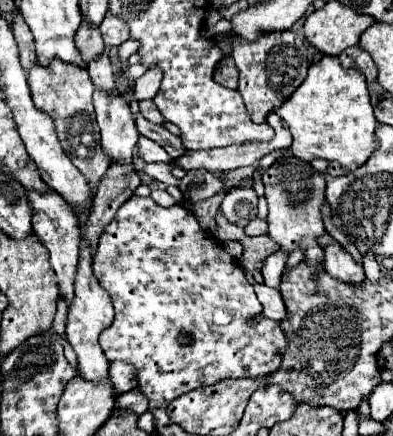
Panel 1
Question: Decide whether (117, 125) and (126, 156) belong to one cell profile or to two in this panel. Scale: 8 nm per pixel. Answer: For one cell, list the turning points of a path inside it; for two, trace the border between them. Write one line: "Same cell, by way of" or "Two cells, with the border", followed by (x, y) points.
Same cell, by way of (117, 141)

